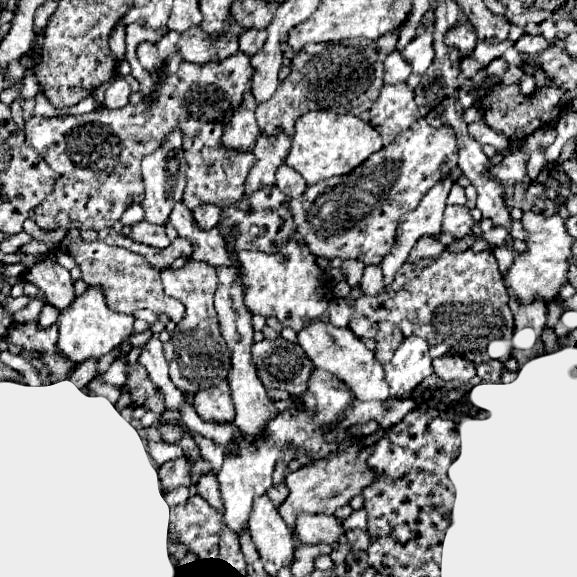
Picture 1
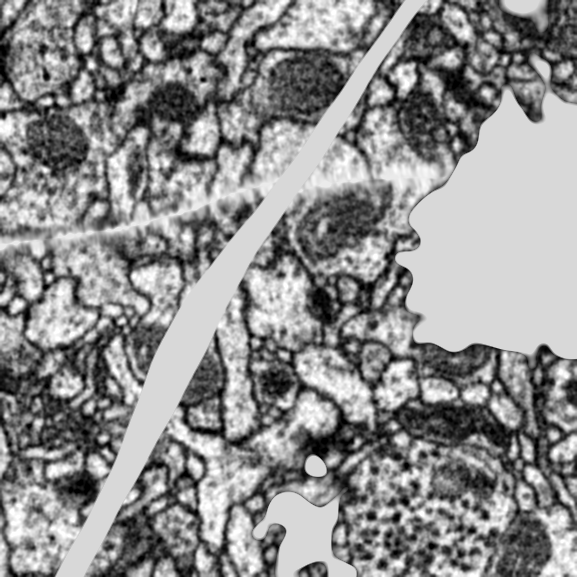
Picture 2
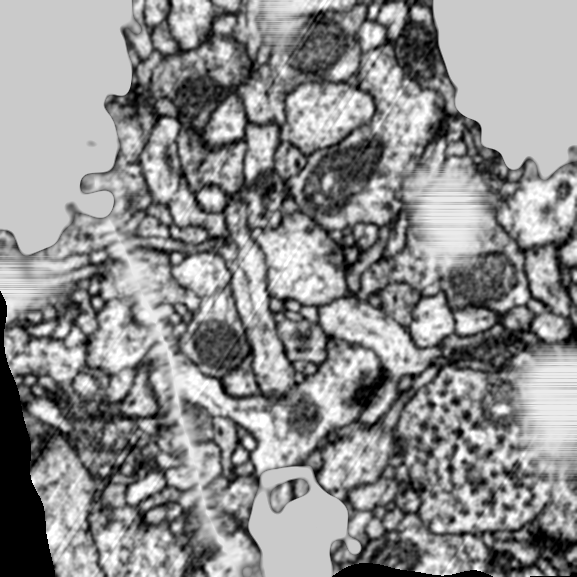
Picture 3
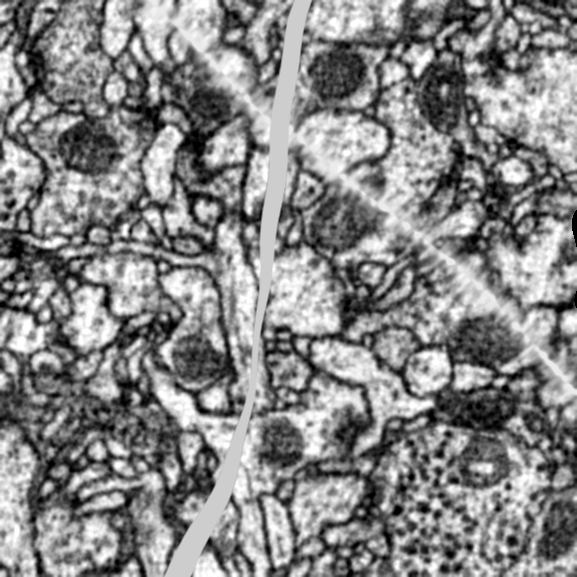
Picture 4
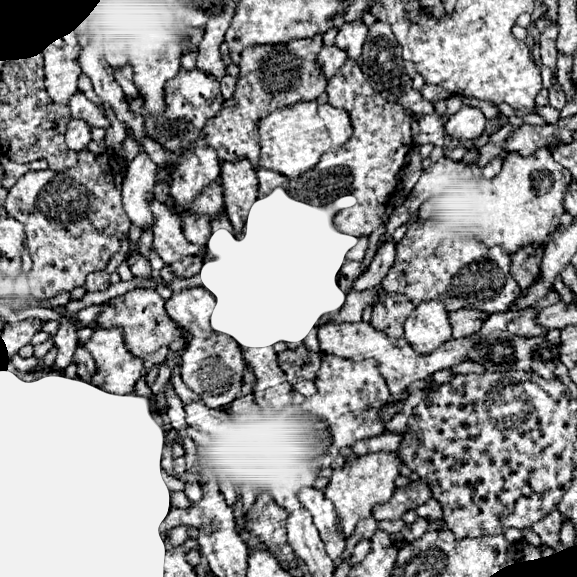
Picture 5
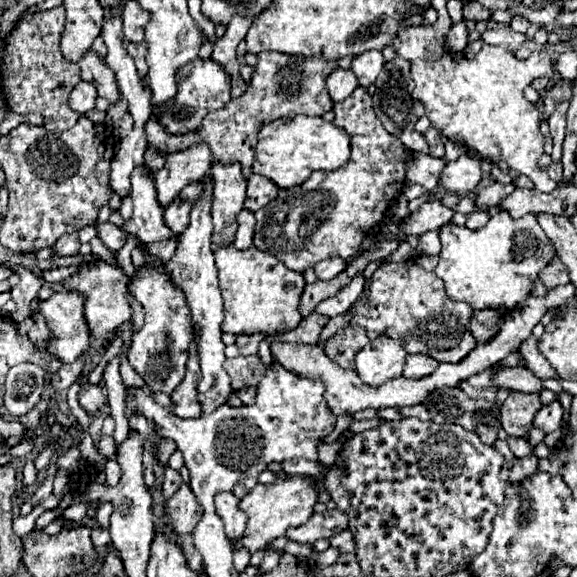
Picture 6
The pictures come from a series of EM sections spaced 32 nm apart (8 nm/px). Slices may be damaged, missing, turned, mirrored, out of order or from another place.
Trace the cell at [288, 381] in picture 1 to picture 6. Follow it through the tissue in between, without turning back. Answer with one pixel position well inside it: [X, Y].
[246, 371]

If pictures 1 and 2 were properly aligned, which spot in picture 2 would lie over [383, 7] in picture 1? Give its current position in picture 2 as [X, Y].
[357, 19]

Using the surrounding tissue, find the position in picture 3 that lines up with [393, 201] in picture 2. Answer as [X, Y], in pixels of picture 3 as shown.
[391, 142]

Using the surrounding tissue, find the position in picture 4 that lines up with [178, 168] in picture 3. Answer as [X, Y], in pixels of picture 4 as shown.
[175, 178]

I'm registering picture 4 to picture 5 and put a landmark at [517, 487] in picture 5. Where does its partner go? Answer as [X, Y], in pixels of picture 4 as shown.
[470, 545]

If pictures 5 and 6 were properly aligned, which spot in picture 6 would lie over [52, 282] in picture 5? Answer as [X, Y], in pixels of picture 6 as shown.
[22, 237]

